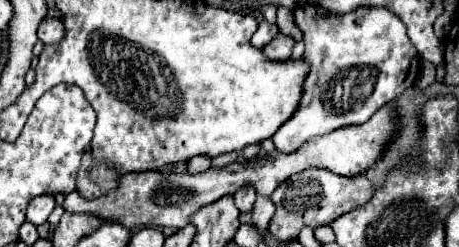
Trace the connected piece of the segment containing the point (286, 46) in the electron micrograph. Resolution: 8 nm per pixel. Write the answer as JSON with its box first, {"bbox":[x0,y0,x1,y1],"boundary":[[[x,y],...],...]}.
{"bbox":[263,33,295,61],"boundary":[[[277,33],[277,35],[273,37],[273,41],[263,47],[263,53],[265,53],[269,59],[281,59],[281,61],[285,61],[285,59],[291,57],[293,45],[295,45],[293,37],[289,37],[289,35],[285,35],[285,33]]]}

